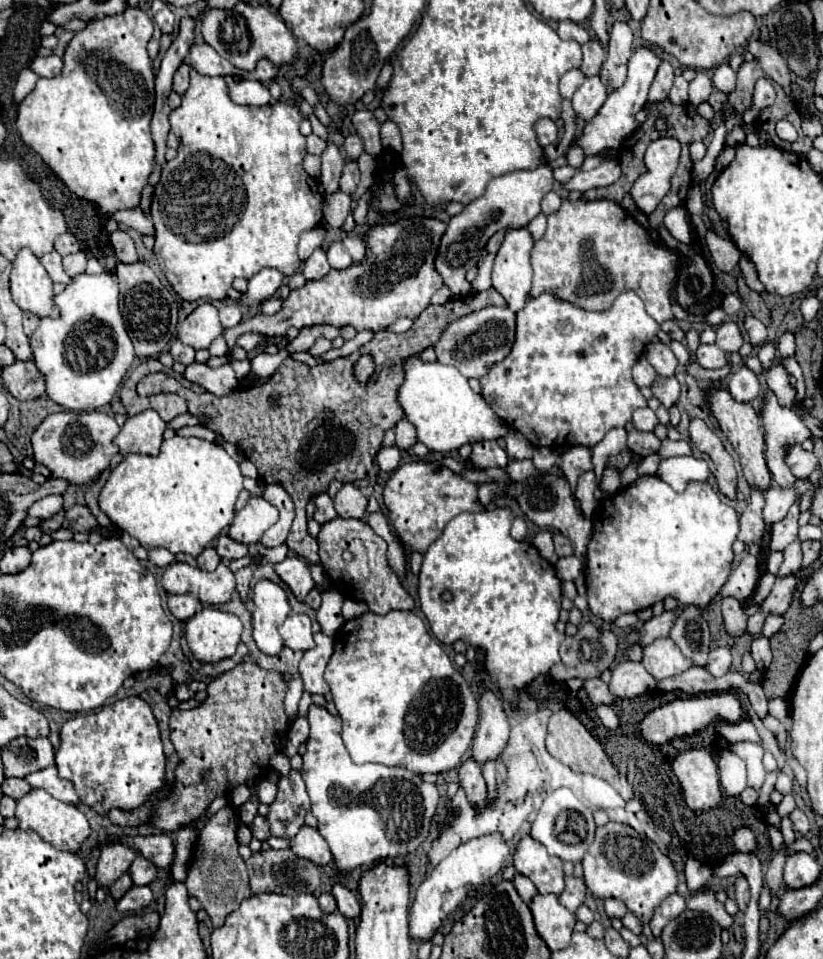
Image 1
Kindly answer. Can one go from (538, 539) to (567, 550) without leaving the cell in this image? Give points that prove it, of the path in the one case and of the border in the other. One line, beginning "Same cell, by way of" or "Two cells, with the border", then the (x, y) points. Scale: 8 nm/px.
Two cells, with the border (553, 531), (552, 537), (554, 540), (554, 549), (559, 558)

